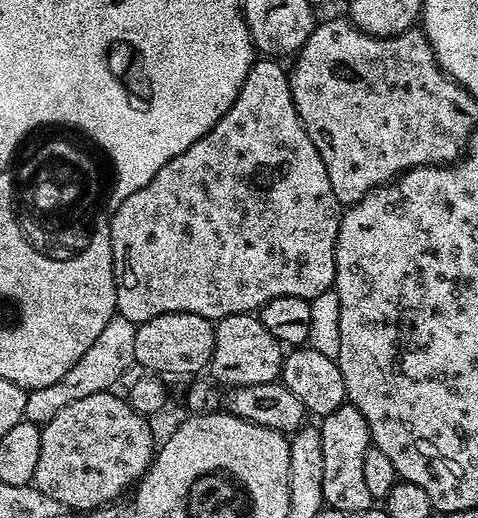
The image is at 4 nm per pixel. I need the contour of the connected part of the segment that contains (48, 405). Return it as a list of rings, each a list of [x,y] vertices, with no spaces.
[[[116,313],[109,321],[109,325],[105,325],[105,329],[101,329],[97,341],[93,341],[93,345],[89,345],[89,349],[85,349],[85,357],[81,357],[81,361],[77,361],[77,365],[73,365],[73,369],[69,369],[69,373],[65,373],[65,377],[61,377],[61,381],[53,381],[53,385],[45,385],[41,389],[27,391],[26,422],[40,425],[48,423],[53,421],[53,417],[57,417],[57,413],[61,413],[61,409],[65,409],[65,405],[69,405],[73,401],[81,401],[81,397],[93,397],[93,393],[111,391],[114,383],[130,367],[136,366],[133,357],[133,349],[137,342],[136,326],[124,315]]]

